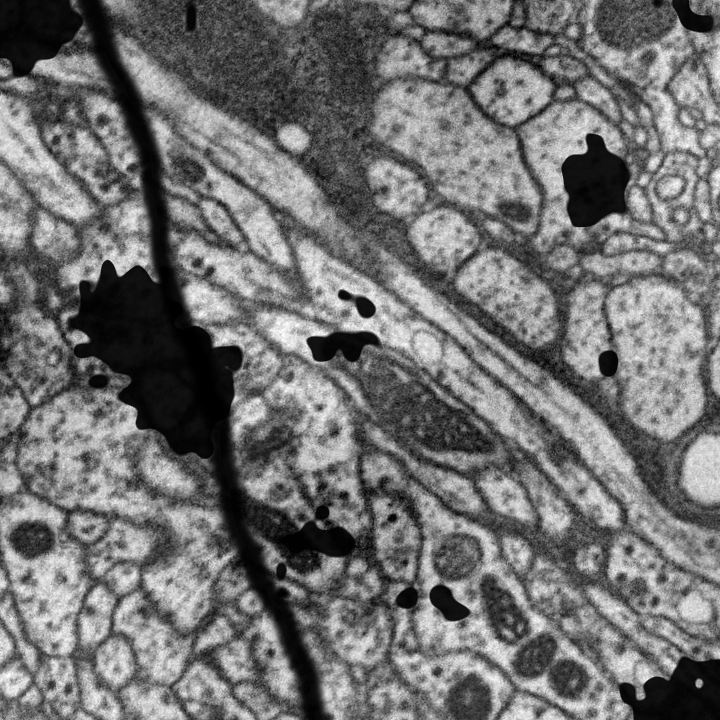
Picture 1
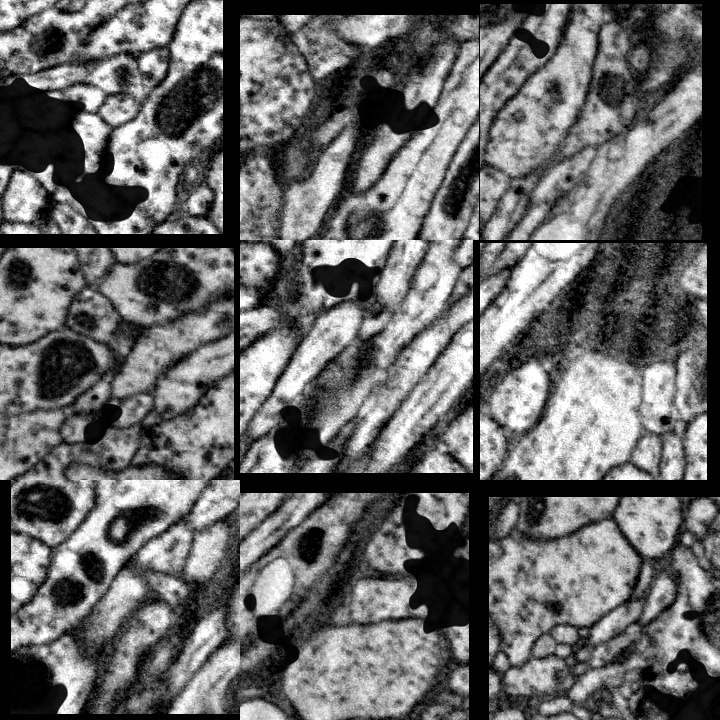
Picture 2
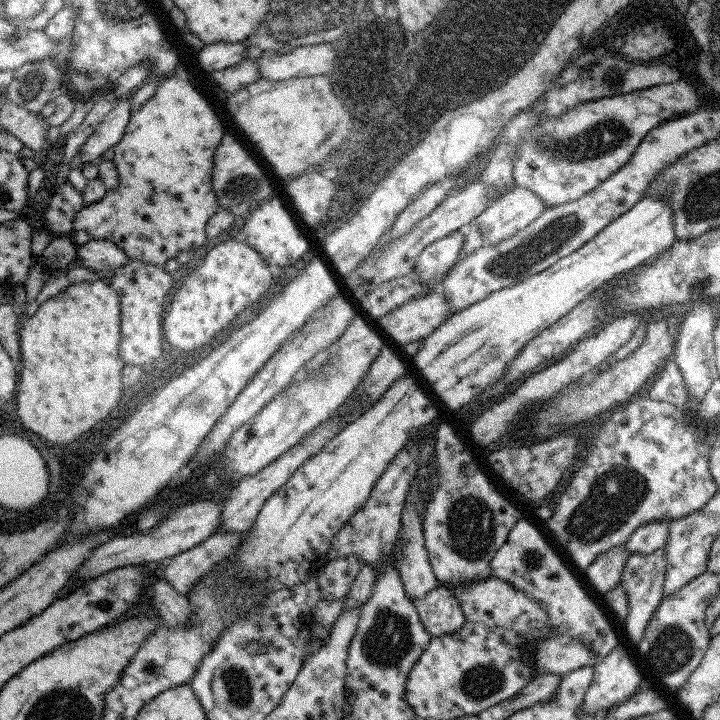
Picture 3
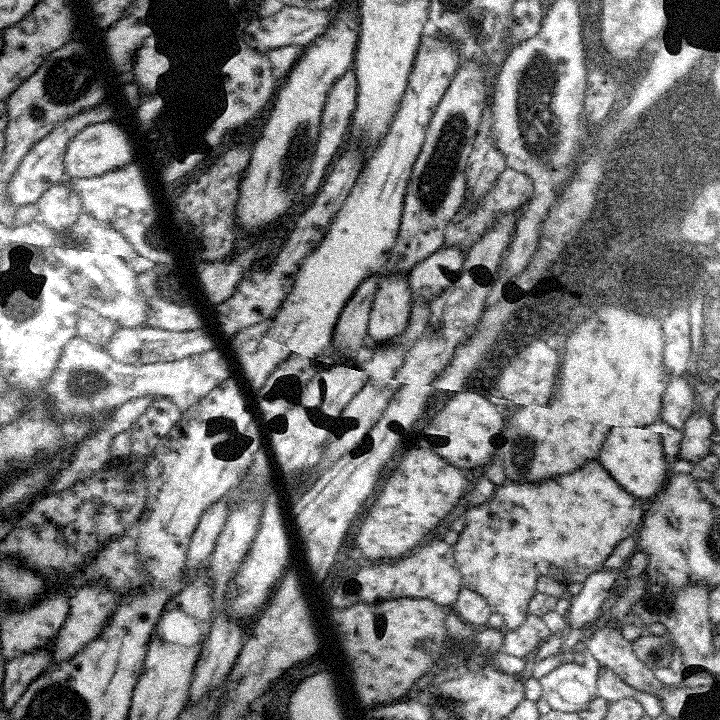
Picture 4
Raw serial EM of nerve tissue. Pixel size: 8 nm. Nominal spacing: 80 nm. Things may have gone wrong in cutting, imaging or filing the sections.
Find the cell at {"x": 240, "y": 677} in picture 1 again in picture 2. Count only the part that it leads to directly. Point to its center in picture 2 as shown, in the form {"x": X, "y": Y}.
{"x": 23, "y": 201}

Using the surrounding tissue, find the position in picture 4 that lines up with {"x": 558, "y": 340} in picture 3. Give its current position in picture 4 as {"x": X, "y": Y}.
{"x": 348, "y": 153}

